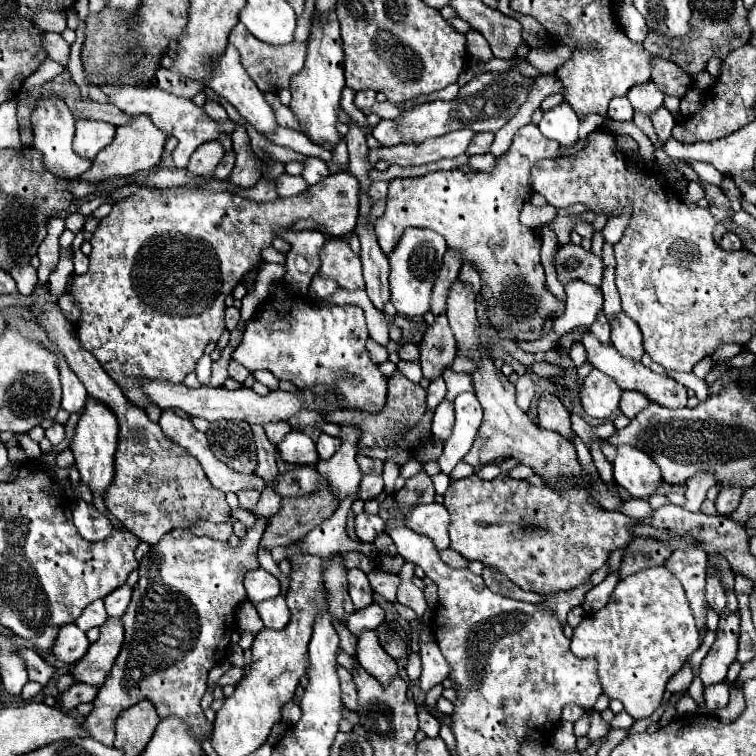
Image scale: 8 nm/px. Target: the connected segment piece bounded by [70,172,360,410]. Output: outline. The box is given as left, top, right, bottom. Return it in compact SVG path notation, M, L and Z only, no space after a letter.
M338 172L338 174L330 174L326 180L322 180L316 186L308 186L306 192L292 196L292 198L278 198L274 202L266 202L266 204L258 204L246 198L240 198L238 194L230 194L230 192L210 192L210 190L182 190L182 188L174 188L168 192L156 190L156 188L140 188L134 196L128 196L120 202L116 202L116 206L112 208L110 216L102 218L94 236L92 236L92 254L90 254L90 268L86 274L82 276L72 276L72 284L70 284L70 292L74 294L74 300L80 304L82 308L82 318L76 324L76 332L78 338L82 342L82 346L92 352L96 356L96 360L102 364L102 368L106 370L106 374L120 386L120 390L124 392L126 400L130 400L130 404L138 406L138 408L146 408L150 402L144 402L144 390L136 384L126 384L128 380L134 378L148 378L148 380L168 380L172 384L178 384L184 380L186 374L194 372L196 362L200 360L200 356L204 354L204 348L210 342L218 342L222 332L226 330L224 320L225 314L225 298L228 294L232 294L234 286L240 284L242 276L246 272L250 272L254 266L258 266L260 258L260 250L272 244L272 238L276 238L276 228L290 228L296 220L300 218L310 218L316 220L326 232L328 236L344 236L348 232L354 230L356 220L358 220L358 204L360 204L360 184L358 180L354 180L354 176L350 176L348 172Z

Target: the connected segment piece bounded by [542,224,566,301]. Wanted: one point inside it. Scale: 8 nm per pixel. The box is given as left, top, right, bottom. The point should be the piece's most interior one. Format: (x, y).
(549, 243)

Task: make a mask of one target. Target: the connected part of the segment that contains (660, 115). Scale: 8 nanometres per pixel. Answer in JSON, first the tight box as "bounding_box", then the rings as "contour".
{"bounding_box":[650,106,674,142],"contour":[[[660,106],[658,110],[654,110],[654,112],[650,114],[650,120],[652,120],[652,124],[654,124],[656,134],[660,136],[660,140],[666,142],[666,140],[670,138],[672,128],[674,128],[674,116],[672,116],[664,106]]]}

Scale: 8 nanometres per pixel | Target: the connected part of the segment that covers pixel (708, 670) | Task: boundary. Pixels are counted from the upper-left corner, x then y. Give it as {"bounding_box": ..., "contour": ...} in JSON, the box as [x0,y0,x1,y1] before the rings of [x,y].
{"bounding_box":[700,612,740,686],"contour":[[[732,612],[720,620],[718,632],[716,632],[716,642],[702,662],[700,676],[702,676],[704,686],[726,680],[728,666],[736,660],[738,636],[740,636],[740,614]]]}

